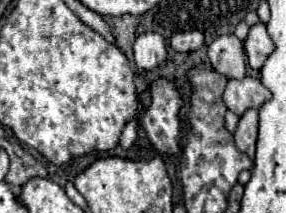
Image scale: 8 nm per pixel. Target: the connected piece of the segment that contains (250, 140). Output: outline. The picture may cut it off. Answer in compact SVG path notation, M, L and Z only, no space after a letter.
M249 108L239 118L239 124L237 124L237 130L233 136L235 136L235 146L243 154L253 158L255 156L255 142L257 142L257 110L255 108Z

